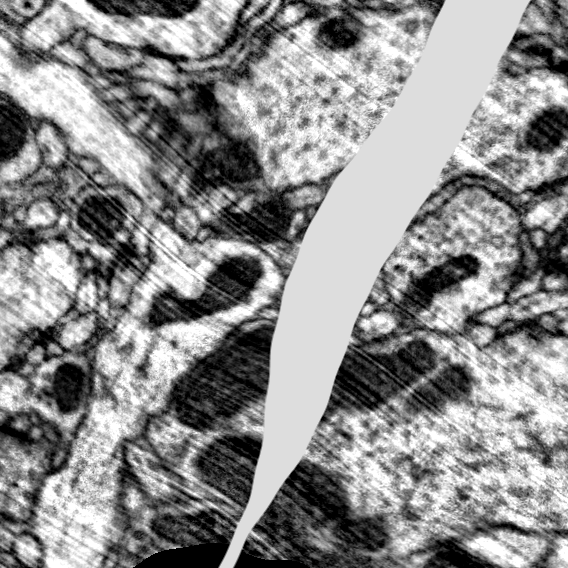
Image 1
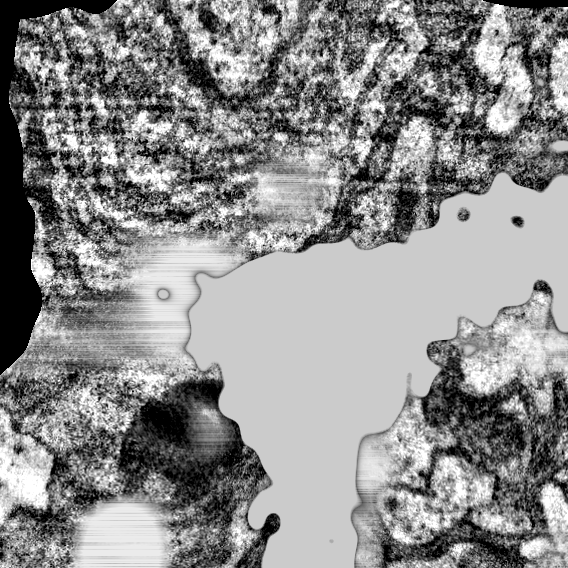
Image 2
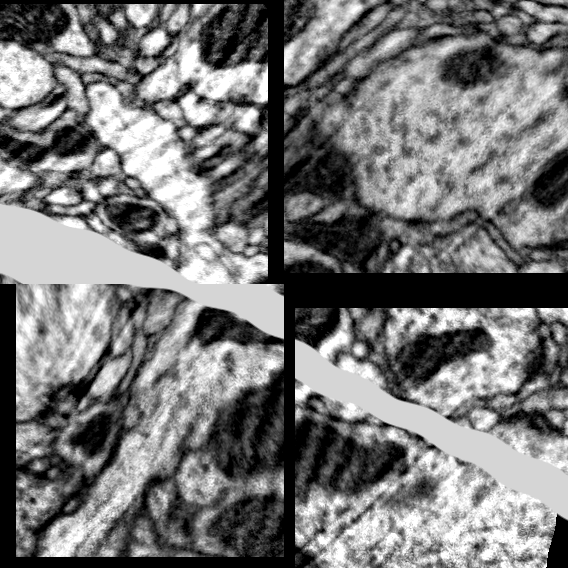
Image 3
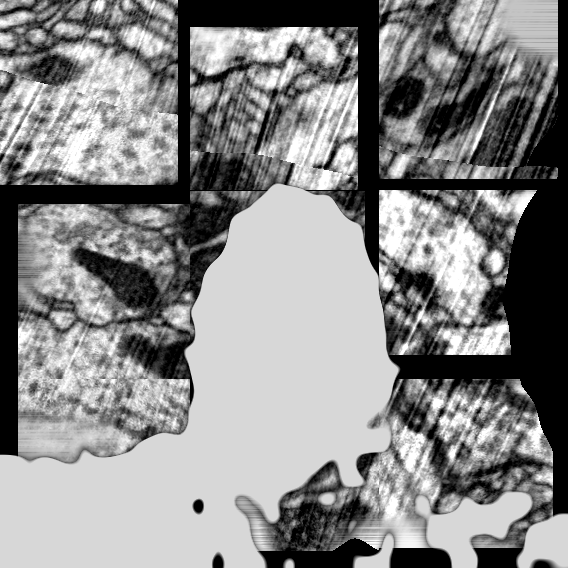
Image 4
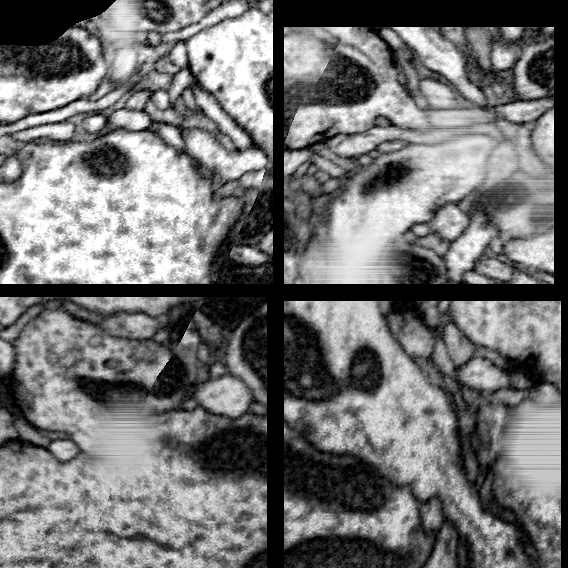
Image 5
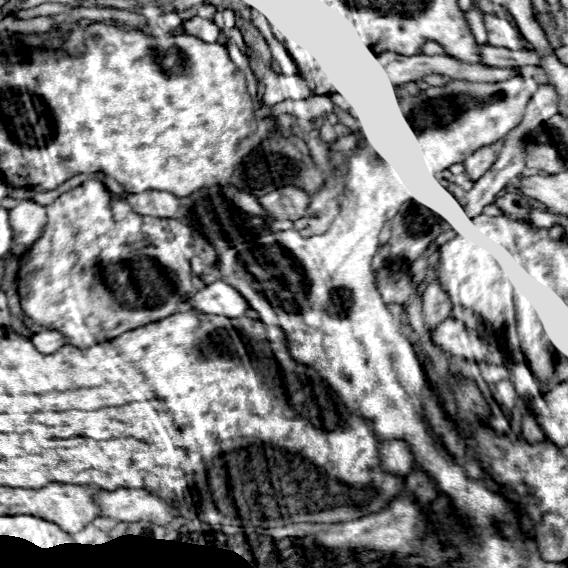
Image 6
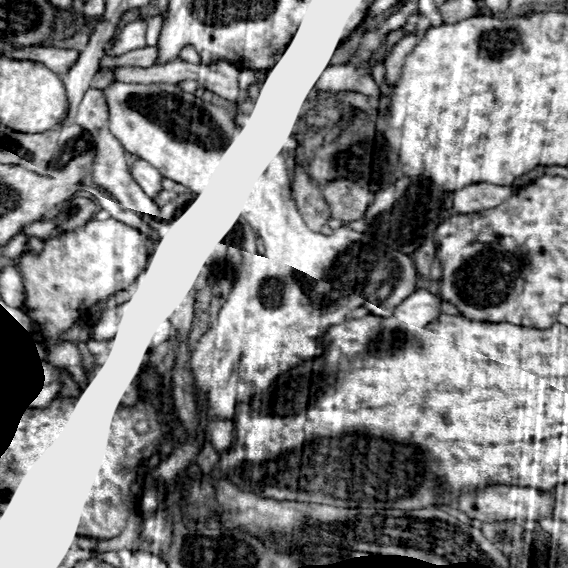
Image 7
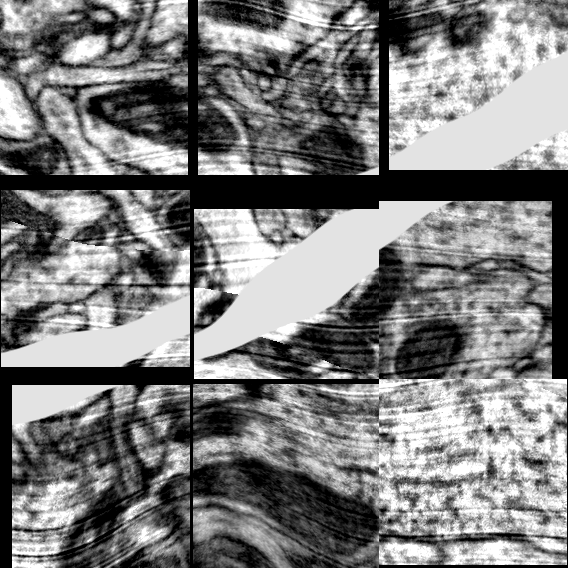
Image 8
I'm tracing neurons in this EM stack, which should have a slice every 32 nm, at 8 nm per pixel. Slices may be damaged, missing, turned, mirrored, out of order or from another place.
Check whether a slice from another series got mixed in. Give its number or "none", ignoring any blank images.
2

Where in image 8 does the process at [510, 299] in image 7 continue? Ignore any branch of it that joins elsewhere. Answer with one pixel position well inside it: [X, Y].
[461, 335]

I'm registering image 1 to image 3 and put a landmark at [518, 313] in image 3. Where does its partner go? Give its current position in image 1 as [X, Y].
[501, 228]

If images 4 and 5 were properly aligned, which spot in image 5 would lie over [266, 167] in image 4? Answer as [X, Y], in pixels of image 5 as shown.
[308, 220]

